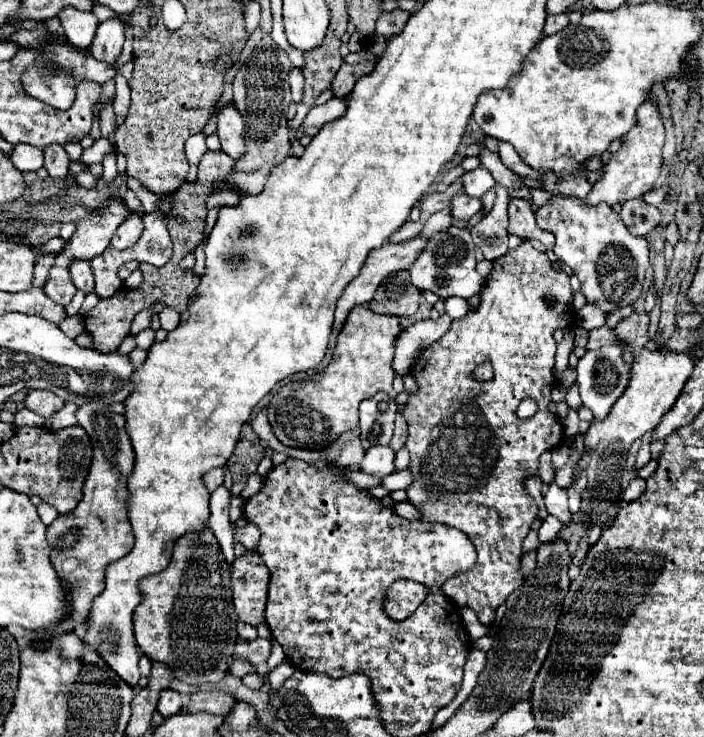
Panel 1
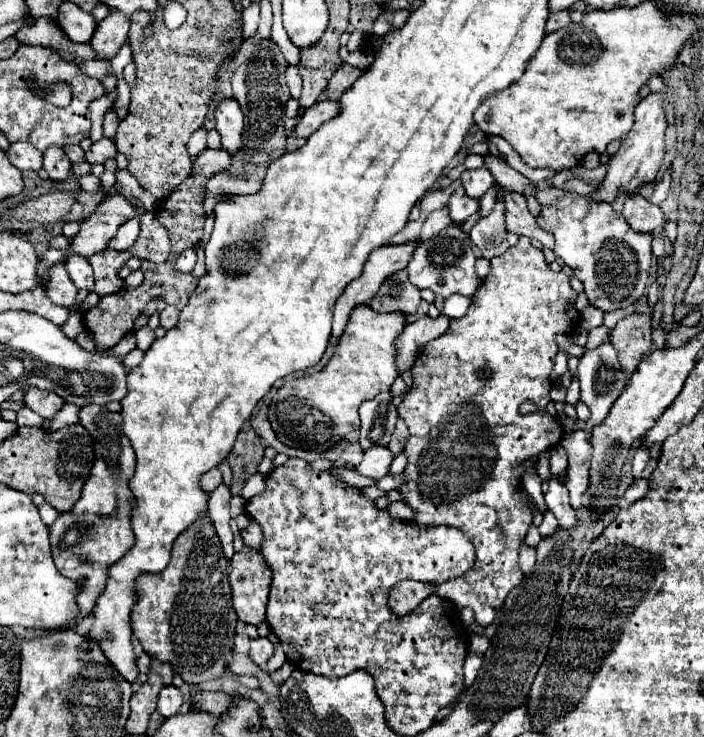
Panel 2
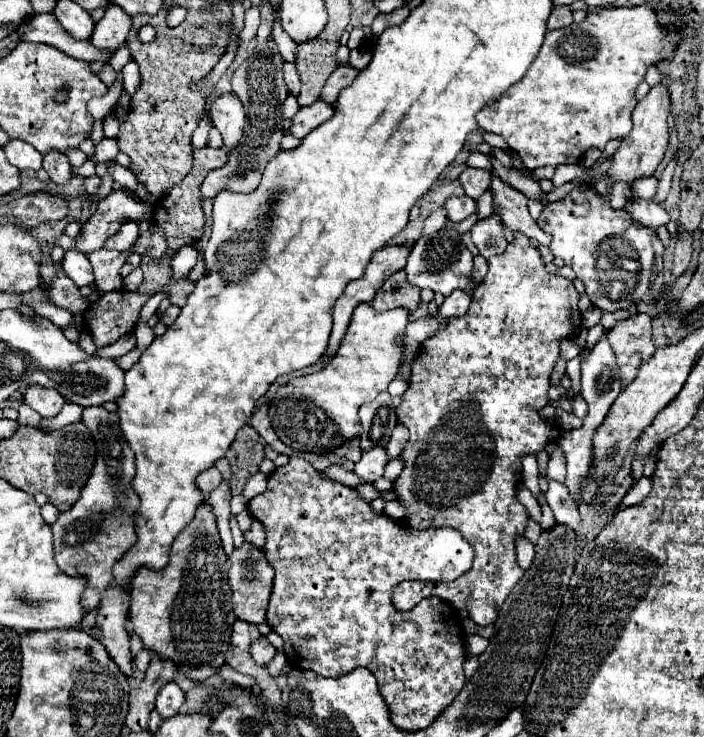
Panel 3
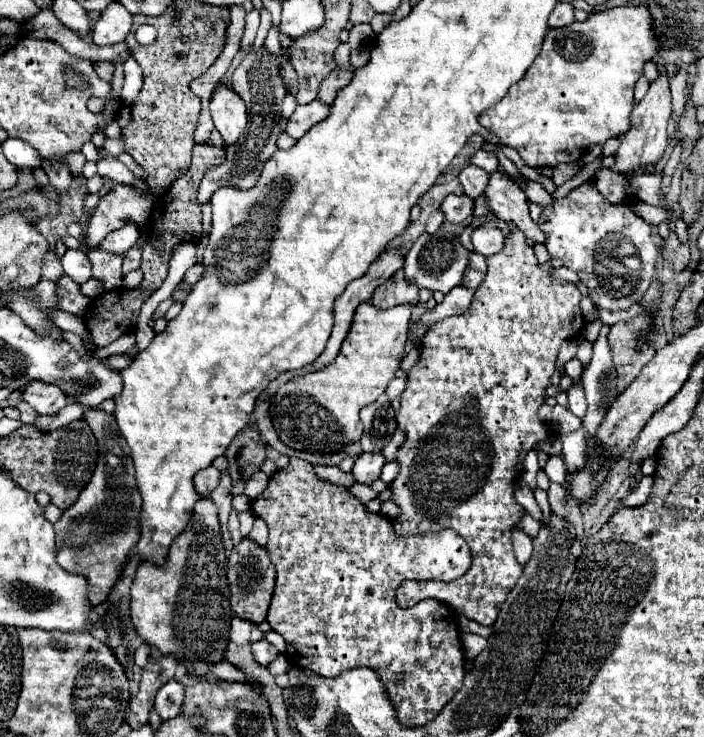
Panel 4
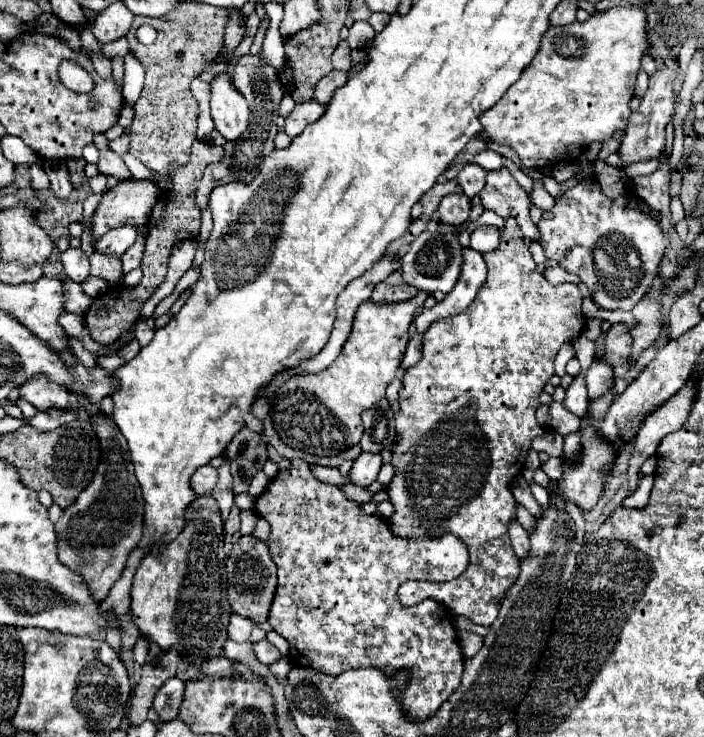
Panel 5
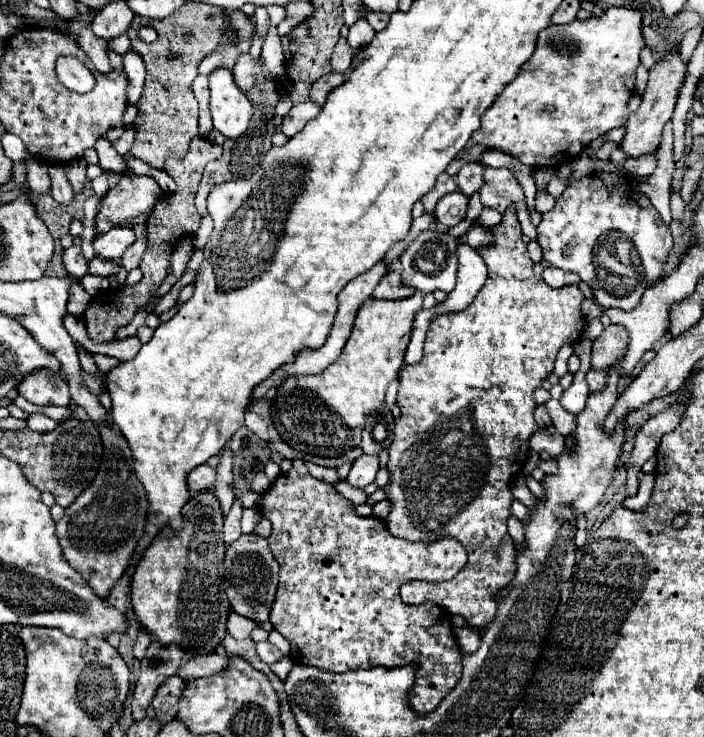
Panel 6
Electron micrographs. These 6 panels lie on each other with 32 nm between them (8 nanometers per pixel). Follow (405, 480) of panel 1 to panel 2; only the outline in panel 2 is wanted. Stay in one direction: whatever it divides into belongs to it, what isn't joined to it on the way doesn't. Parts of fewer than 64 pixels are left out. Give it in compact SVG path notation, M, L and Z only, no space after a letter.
M400 474L400 476L384 476L384 478L380 478L380 480L376 482L376 486L378 486L380 490L384 490L384 492L388 492L388 490L398 490L400 484L402 484L402 474Z

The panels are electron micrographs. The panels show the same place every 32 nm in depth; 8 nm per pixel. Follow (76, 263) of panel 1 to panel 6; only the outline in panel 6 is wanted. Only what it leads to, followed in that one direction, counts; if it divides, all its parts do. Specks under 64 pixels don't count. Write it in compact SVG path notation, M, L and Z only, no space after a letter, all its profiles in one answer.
M80 246L66 248L64 254L62 254L62 258L64 258L64 266L66 266L66 270L68 270L70 276L82 278L88 272L88 262L84 260Z

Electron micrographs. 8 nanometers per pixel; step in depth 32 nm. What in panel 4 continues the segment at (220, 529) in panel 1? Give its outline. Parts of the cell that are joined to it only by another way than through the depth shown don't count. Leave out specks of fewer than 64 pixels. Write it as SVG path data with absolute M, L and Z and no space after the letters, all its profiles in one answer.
M222 470L220 484L218 484L216 490L212 490L210 498L218 506L218 516L220 516L220 524L222 524L222 538L224 538L226 548L230 550L232 542L230 542L230 532L228 532L228 514L232 510L232 478L226 470Z

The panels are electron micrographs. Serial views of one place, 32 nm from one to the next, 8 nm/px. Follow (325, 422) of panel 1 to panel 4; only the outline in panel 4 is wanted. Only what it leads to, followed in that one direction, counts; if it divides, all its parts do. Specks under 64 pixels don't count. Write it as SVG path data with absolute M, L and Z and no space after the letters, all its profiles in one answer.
M372 302L360 304L336 360L328 368L296 376L276 390L270 400L270 418L286 446L310 454L336 454L346 444L360 440L362 422L358 414L364 406L376 402L396 376L408 342L412 310L412 304L400 304L386 310L376 308Z

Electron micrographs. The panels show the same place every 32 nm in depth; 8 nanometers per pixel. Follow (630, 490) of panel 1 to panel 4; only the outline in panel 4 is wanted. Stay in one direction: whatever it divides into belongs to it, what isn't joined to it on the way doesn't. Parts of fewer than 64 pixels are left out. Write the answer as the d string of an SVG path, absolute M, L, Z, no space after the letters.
M644 476L638 482L638 486L622 500L622 504L624 506L630 506L630 508L644 504L644 500L648 500L648 496L650 496L650 488L652 488L652 476Z

